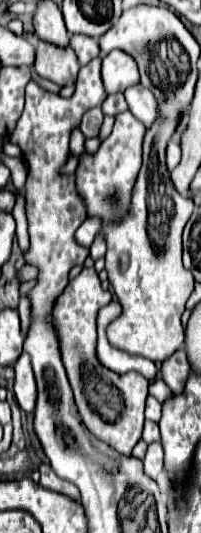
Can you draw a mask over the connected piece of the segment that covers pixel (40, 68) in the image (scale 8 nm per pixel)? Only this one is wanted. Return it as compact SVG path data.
M39 41L33 73L59 85L71 85L77 79L79 63L71 47L57 47L57 45Z

